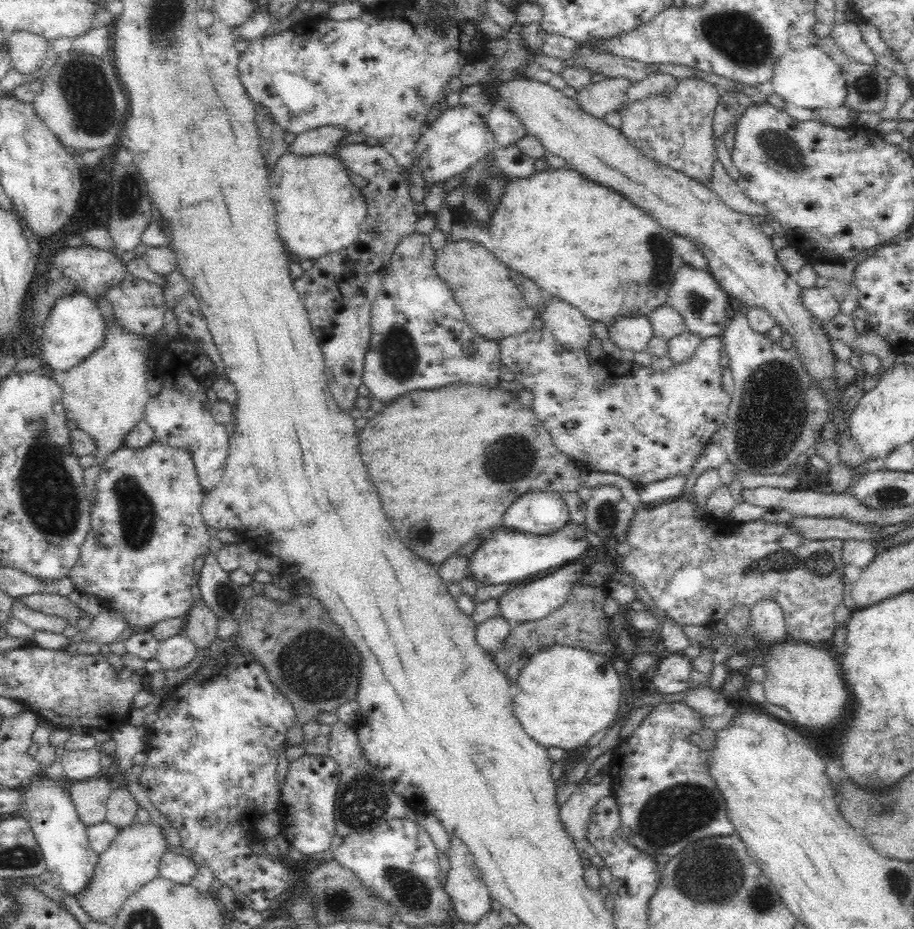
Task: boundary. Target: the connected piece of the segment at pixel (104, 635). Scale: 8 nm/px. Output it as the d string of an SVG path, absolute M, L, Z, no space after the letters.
M102 609L92 620L90 628L84 632L82 641L110 644L118 640L118 636L128 628L128 619L114 609Z

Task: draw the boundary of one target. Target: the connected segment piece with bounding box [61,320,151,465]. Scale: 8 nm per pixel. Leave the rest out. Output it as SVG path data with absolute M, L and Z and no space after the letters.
M117 320L106 324L103 343L94 349L82 362L66 371L66 378L61 383L62 404L65 412L71 412L78 429L86 431L96 441L97 450L94 456L98 464L108 460L108 456L122 448L124 435L145 415L145 406L150 400L146 380L146 356L144 355L144 341L141 335L127 331Z

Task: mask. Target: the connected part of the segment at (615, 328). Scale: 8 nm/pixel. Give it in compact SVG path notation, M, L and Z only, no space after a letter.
M647 316L623 317L608 327L609 336L622 350L642 352L654 336Z

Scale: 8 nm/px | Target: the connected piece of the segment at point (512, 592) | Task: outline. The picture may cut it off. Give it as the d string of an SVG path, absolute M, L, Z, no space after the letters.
M576 560L560 567L554 573L544 575L543 578L538 578L533 582L524 585L512 584L498 598L501 617L508 621L525 623L526 621L535 621L548 616L548 614L554 612L566 602L574 583L580 579L584 570L585 565Z

